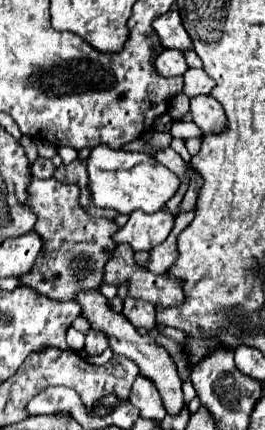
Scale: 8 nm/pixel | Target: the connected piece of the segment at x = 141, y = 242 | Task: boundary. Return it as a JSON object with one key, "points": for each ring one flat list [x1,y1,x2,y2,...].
{"points":[[135,210,129,214,129,222,119,228,113,234,113,240,117,244,127,242,133,246,133,250,153,250,157,244,161,244,173,228,173,216,165,210,145,214,141,210]]}

